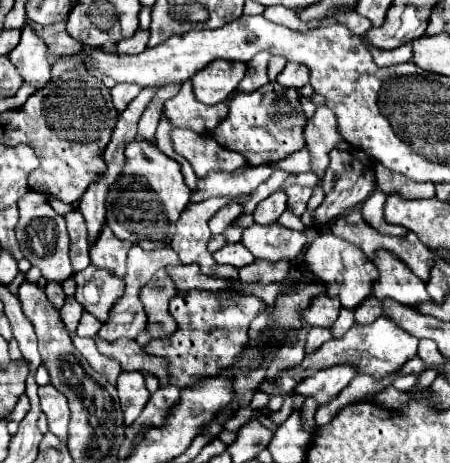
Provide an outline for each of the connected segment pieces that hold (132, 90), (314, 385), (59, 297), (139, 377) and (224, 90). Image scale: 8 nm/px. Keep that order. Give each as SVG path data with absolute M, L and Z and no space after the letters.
M118 83L112 87L112 101L116 105L116 109L122 113L126 109L126 105L140 93L140 85L134 83Z
M334 365L334 367L328 367L328 369L320 369L318 373L302 379L294 393L298 395L312 395L318 405L330 401L332 397L336 397L356 375L358 375L358 367L356 365Z
M48 283L46 287L44 287L44 291L46 291L46 297L52 301L52 305L58 305L58 309L64 305L64 291L62 291L62 285L60 283Z
M122 371L116 381L120 405L124 409L124 421L126 425L134 423L136 417L142 413L144 405L150 399L150 393L144 383L144 375L138 371Z
M216 59L190 79L194 95L204 105L222 103L236 93L238 83L244 79L244 73L246 73L246 63Z

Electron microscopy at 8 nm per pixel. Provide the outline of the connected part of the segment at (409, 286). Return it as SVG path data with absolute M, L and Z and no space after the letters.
M378 249L374 255L374 265L378 269L378 281L372 285L372 293L378 299L390 297L402 305L416 305L428 301L426 283L418 279L408 265L404 265L396 255L386 249Z

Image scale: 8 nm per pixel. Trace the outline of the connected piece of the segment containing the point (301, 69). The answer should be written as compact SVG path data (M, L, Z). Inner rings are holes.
M288 63L284 67L284 71L276 77L276 81L284 87L304 87L310 79L310 73L308 73L308 67L306 65L300 65L300 63Z

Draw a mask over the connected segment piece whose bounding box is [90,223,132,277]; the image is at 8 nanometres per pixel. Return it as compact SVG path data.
M104 223L98 239L90 245L92 265L112 269L112 273L116 273L118 277L124 277L124 273L126 273L126 255L128 255L130 247L132 247L132 243L120 241L112 233L108 223Z

